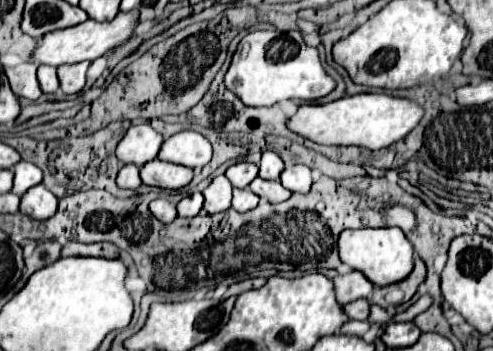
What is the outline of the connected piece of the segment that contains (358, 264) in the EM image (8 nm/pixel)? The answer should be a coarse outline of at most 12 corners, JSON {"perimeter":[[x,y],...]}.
{"perimeter":[[400,228],[342,230],[340,260],[374,286],[404,280],[412,244]]}

